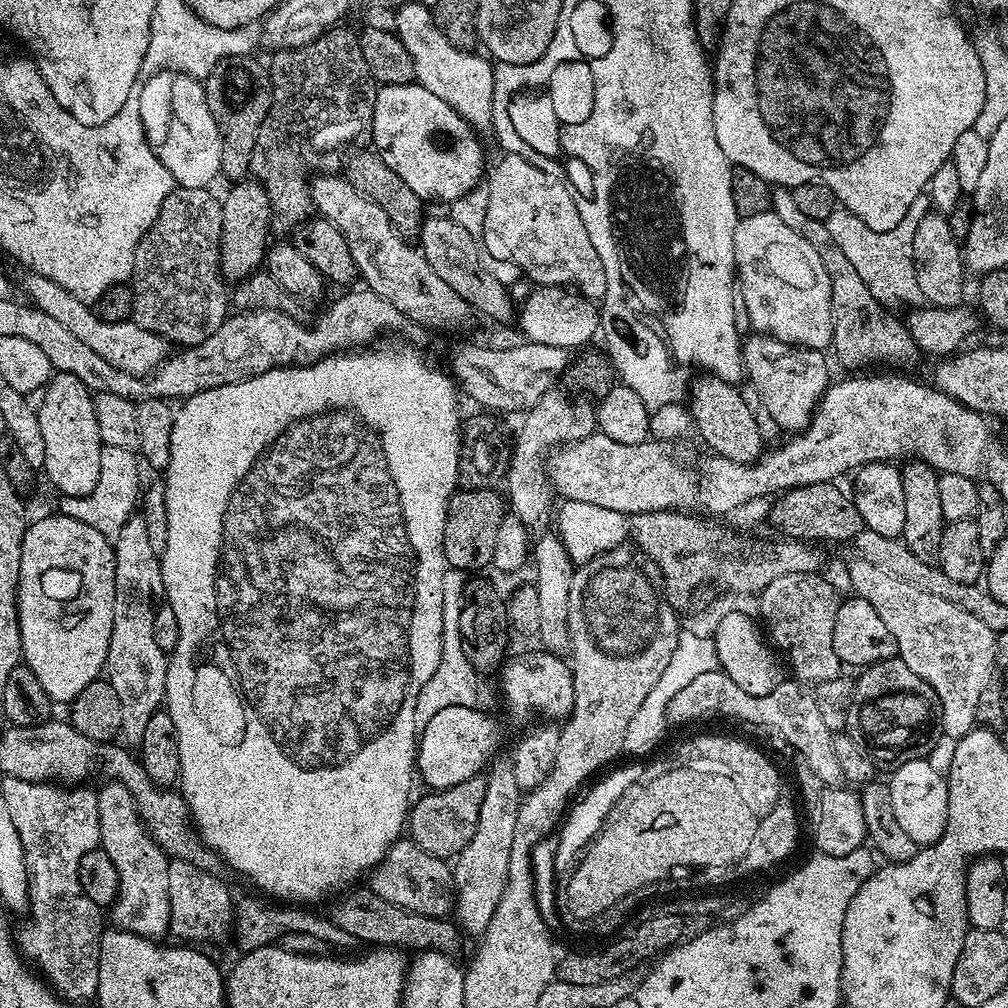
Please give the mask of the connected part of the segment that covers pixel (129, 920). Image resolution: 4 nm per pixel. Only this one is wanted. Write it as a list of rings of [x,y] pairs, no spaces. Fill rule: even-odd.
[[[108,782],[97,791],[100,847],[118,869],[118,898],[112,903],[111,923],[130,934],[159,941],[170,932],[170,857],[154,842],[138,814],[134,794],[124,784]]]

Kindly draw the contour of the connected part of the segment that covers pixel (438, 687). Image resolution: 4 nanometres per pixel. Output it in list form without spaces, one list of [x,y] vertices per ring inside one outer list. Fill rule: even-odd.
[[[448,568],[442,578],[442,658],[438,662],[438,670],[434,670],[430,682],[422,686],[418,698],[414,702],[414,726],[417,730],[424,728],[438,710],[446,710],[446,706],[477,707],[476,699],[480,696],[478,674],[470,666],[466,654],[462,651],[462,638],[458,630],[458,614],[464,601],[465,573],[457,568]]]

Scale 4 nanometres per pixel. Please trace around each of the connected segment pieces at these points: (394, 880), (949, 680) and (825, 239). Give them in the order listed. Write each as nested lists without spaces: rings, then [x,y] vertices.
[[[402,836],[392,844],[382,862],[373,868],[369,878],[369,891],[408,912],[442,918],[453,911],[455,880],[451,865],[441,857],[427,854],[409,837]]]
[[[856,558],[848,568],[848,580],[852,583],[851,591],[870,602],[874,610],[878,610],[882,622],[886,622],[890,629],[890,634],[894,634],[899,659],[904,660],[906,666],[910,666],[910,670],[918,674],[918,678],[925,680],[934,690],[934,694],[938,694],[942,732],[959,738],[977,727],[978,698],[982,698],[982,690],[986,690],[996,665],[997,633],[992,632],[986,622],[974,618],[974,614],[966,614],[966,610],[954,606],[954,602],[946,602],[946,598],[938,598],[938,594],[918,590],[918,586],[910,586],[910,582],[879,568],[869,560]]]
[[[779,186],[772,188],[770,211],[778,218],[782,218],[782,222],[786,222],[786,226],[790,226],[790,230],[798,230],[798,234],[802,234],[802,238],[806,238],[806,242],[810,242],[810,246],[814,246],[814,250],[818,250],[818,258],[822,258],[822,266],[826,266],[826,274],[830,274],[830,294],[832,295],[832,343],[830,348],[831,351],[836,351],[837,358],[846,367],[852,368],[848,370],[863,369],[860,367],[870,363],[871,360],[912,360],[918,356],[918,347],[908,332],[907,323],[900,321],[899,324],[884,310],[880,305],[883,303],[868,289],[866,282],[862,282],[862,274],[858,274],[856,267],[850,263],[850,258],[846,258],[846,254],[842,254],[838,242],[834,242],[834,238],[830,238],[830,230],[825,221],[807,216],[795,204],[792,191]]]

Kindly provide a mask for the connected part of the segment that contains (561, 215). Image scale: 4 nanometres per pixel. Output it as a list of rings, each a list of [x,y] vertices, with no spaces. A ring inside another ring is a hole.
[[[504,154],[501,157],[493,168],[491,165],[486,176],[488,201],[482,237],[483,251],[487,255],[489,252],[492,260],[505,260],[518,266],[525,277],[533,280],[533,285],[571,288],[587,300],[603,301],[606,270],[602,270],[602,258],[598,258],[598,250],[594,250],[594,242],[590,242],[586,226],[582,226],[582,214],[578,214],[578,206],[574,206],[574,198],[567,184],[553,173],[538,170],[538,166],[526,162],[521,156]]]

